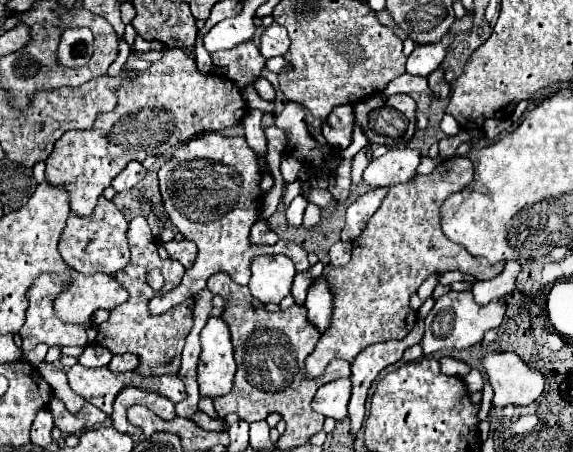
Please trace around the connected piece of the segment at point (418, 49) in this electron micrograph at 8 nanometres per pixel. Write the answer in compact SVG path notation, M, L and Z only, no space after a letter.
M447 33L439 43L427 43L427 45L415 45L413 53L407 57L407 73L427 77L433 69L439 67L439 63L445 59L447 49L453 45L457 35Z

